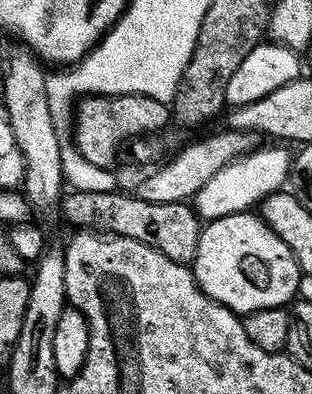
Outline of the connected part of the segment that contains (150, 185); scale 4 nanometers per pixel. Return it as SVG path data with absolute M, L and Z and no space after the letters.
M222 128L221 133L211 133L208 137L203 137L200 141L195 141L192 145L187 145L172 161L164 163L160 169L155 169L137 189L137 195L141 200L152 201L153 203L173 203L174 201L187 201L194 198L197 191L201 191L201 187L205 187L205 183L209 183L209 179L213 179L213 175L217 171L221 171L221 167L225 167L230 161L236 157L244 157L247 153L254 153L260 144L261 137L257 133L243 133L240 129Z

